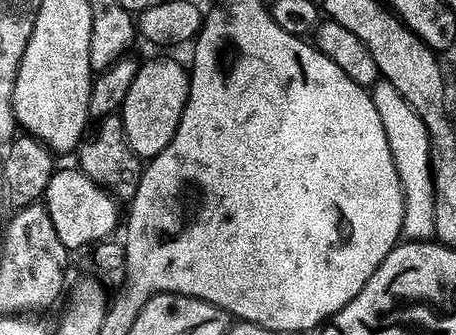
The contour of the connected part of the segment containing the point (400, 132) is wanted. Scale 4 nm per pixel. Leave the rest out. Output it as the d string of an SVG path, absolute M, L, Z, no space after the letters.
M382 83L373 90L374 106L384 123L386 138L392 151L394 166L402 184L402 196L406 198L406 216L404 229L407 234L414 233L422 221L422 209L433 210L434 183L430 172L430 136L416 111L390 85Z

